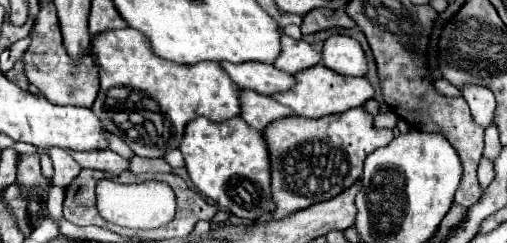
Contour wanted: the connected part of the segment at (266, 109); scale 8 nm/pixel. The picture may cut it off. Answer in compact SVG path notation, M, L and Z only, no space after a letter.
M242 90L242 118L256 130L264 130L270 122L292 116L294 110L278 104L272 96L264 96L252 90Z

